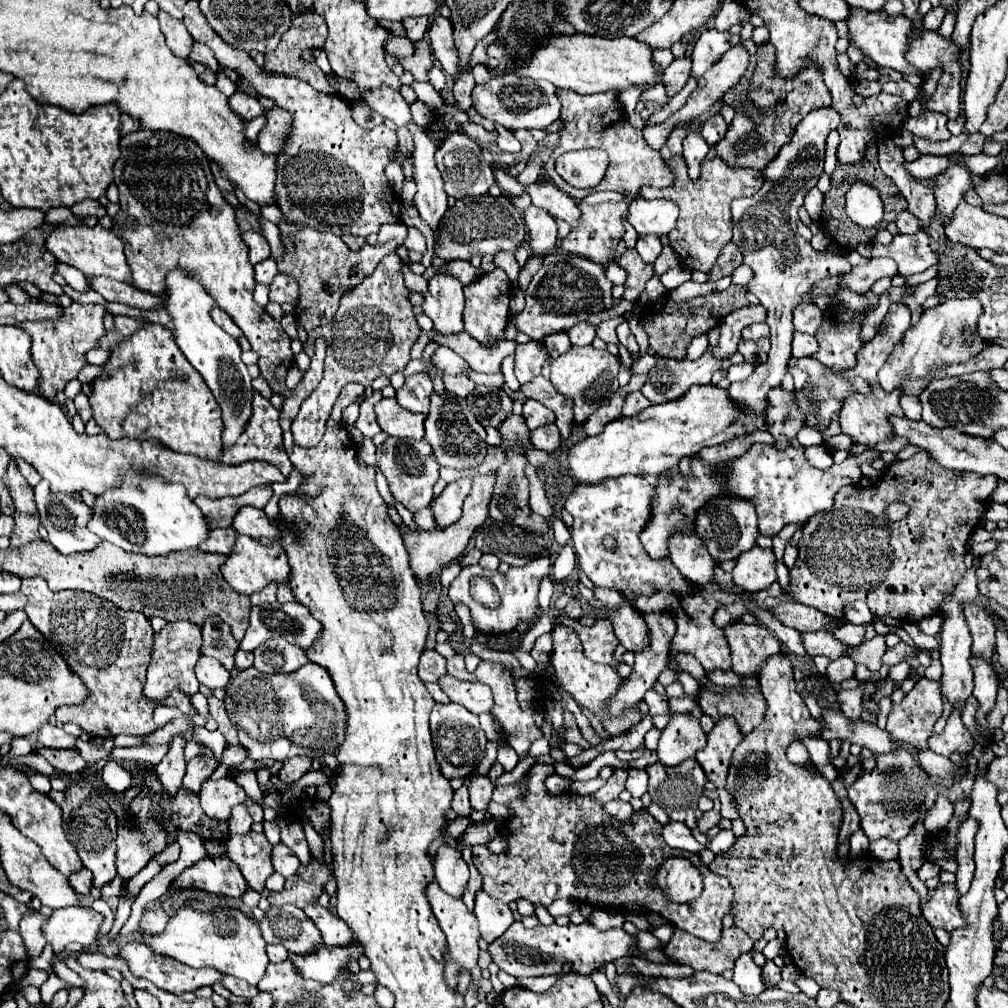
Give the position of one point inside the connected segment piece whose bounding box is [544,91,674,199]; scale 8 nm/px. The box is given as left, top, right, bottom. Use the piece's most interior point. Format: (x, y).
(589, 120)

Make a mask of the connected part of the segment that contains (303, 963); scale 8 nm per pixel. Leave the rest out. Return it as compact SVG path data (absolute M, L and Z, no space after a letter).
M354 939L344 947L320 947L314 953L297 955L289 953L288 957L294 965L294 971L304 979L320 981L322 985L332 983L342 971L348 971L354 961L364 955L364 947Z

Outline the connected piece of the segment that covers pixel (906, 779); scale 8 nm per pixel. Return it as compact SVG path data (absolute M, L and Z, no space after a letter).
M894 751L876 757L876 761L876 769L864 769L856 783L848 789L848 799L856 807L860 815L860 827L864 829L868 839L888 837L898 841L912 831L912 825L918 819L924 819L928 807L936 801L938 793L932 779L928 779L928 773L916 767L916 759L912 759L908 751Z

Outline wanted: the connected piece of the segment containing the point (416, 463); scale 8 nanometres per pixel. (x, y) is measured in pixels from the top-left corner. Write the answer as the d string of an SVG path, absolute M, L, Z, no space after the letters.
M388 437L376 449L376 457L378 457L380 471L384 473L388 485L390 485L390 493L406 509L416 513L416 511L420 511L422 507L426 507L432 501L432 487L440 477L438 475L440 465L438 465L436 457L434 457L434 451L432 451L428 441L424 441L424 439L416 441L416 439L392 439L392 437Z

